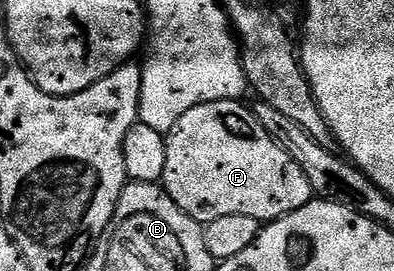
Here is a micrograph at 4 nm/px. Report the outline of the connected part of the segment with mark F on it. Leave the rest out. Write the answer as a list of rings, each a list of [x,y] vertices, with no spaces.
[[[226,99],[197,105],[189,109],[189,113],[185,113],[166,136],[165,173],[161,186],[177,206],[200,225],[217,221],[217,217],[234,217],[236,213],[241,213],[241,217],[253,217],[260,225],[266,225],[312,202],[309,177],[301,173],[300,160],[285,153],[285,149],[265,133],[254,110],[245,104],[237,99]]]

